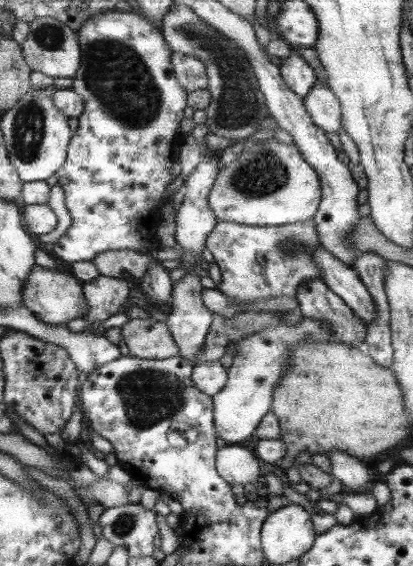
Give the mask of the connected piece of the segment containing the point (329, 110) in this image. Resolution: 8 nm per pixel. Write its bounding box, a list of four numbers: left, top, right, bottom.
[303,82,341,132]

